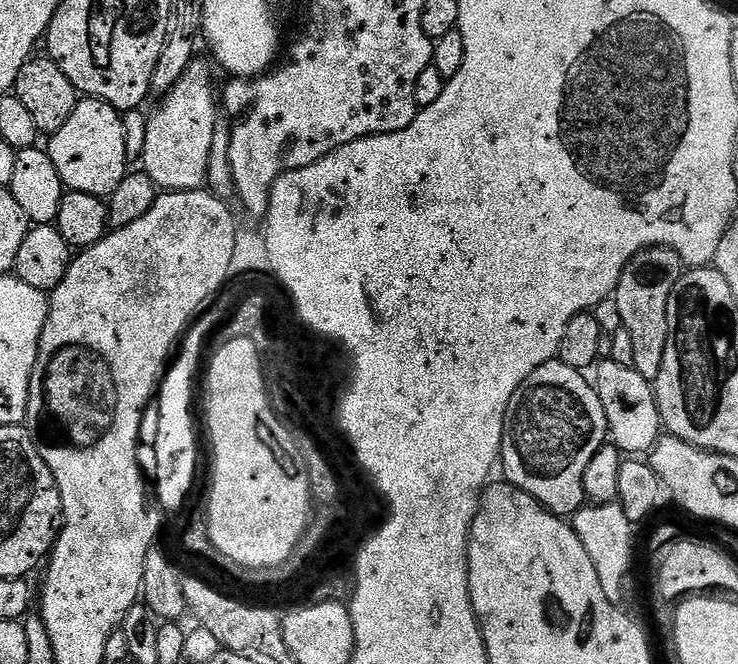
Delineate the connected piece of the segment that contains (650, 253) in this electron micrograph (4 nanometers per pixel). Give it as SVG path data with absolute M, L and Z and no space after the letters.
M648 248L645 252L638 253L624 267L624 273L614 293L618 311L622 313L623 328L626 334L630 334L634 346L632 368L638 370L642 378L653 382L658 378L658 374L662 374L666 338L670 338L668 303L680 275L682 275L682 261L679 254L669 248Z

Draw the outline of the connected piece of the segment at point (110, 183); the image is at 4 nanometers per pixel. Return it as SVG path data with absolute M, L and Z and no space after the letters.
M81 99L66 126L47 141L46 150L54 162L54 170L58 170L58 178L62 178L65 189L70 192L108 198L130 172L124 117L106 100Z

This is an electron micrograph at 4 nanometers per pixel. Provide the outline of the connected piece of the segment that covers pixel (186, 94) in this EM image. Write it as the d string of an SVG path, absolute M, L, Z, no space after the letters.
M193 58L190 66L186 66L186 74L182 74L182 78L178 78L167 96L157 103L160 105L157 106L156 113L148 116L142 171L160 190L200 190L205 187L208 178L208 159L211 158L218 119L218 94L212 90L213 65L207 59L200 59Z

